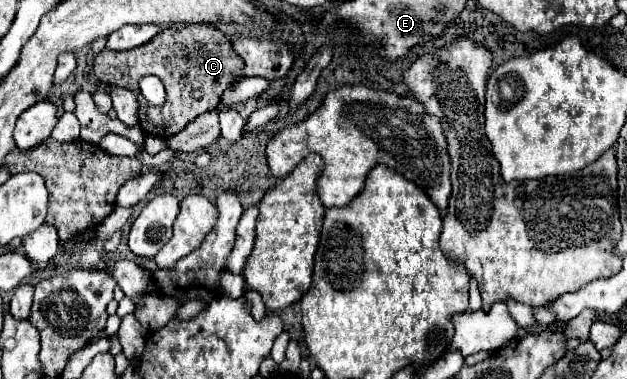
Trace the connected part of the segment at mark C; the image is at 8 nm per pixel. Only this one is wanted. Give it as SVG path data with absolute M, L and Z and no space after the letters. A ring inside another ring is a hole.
M186 25L184 29L164 29L160 35L156 35L150 43L142 47L128 49L128 51L104 49L98 53L98 57L94 57L94 73L100 81L112 83L112 85L118 83L136 93L138 103L140 103L140 109L138 109L140 127L146 135L152 135L152 137L158 137L158 135L172 137L180 133L198 115L216 109L216 105L220 103L222 91L230 87L232 83L244 79L242 69L244 69L244 61L232 49L232 41L220 29L212 25ZM178 53L186 53L186 61L188 61L186 73L180 71ZM144 75L156 75L164 83L168 101L162 107L150 105L142 97L138 89L138 81ZM194 89L202 91L200 99L192 97Z

